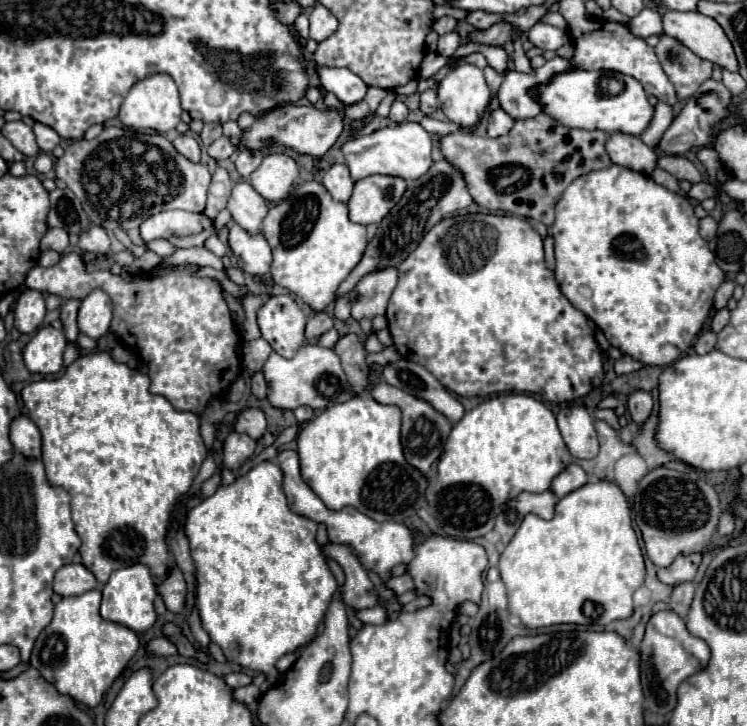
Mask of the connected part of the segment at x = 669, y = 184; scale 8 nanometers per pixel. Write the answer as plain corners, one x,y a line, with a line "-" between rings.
656,169
652,175
650,175
658,185
662,185
662,187
666,187
668,191
674,191
674,193
678,193
680,191
680,187
678,187
678,179
674,177
674,175
670,175
670,173
666,173
664,169

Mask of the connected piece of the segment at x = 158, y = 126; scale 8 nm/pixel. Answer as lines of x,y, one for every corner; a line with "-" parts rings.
152,75
138,81
130,89
130,93
126,95
120,107
118,119
122,121
122,125
130,129
154,129
158,133
166,133
180,123
180,115
182,115
182,109
180,109
180,97
178,97
174,79
170,75

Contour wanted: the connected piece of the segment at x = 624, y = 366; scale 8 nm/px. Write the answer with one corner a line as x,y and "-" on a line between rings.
623,355
622,359
619,359
614,364
614,370
617,375
625,375
638,371
643,367
643,364
639,361
628,357
628,355

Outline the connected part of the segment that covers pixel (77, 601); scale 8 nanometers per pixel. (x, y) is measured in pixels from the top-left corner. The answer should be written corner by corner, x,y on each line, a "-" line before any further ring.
94,589
76,597
64,597
54,605
54,619
38,635
30,657
30,665
52,683
58,693
86,707
96,707
102,701
104,693
140,647
138,635
132,629
100,617
100,597
100,589

